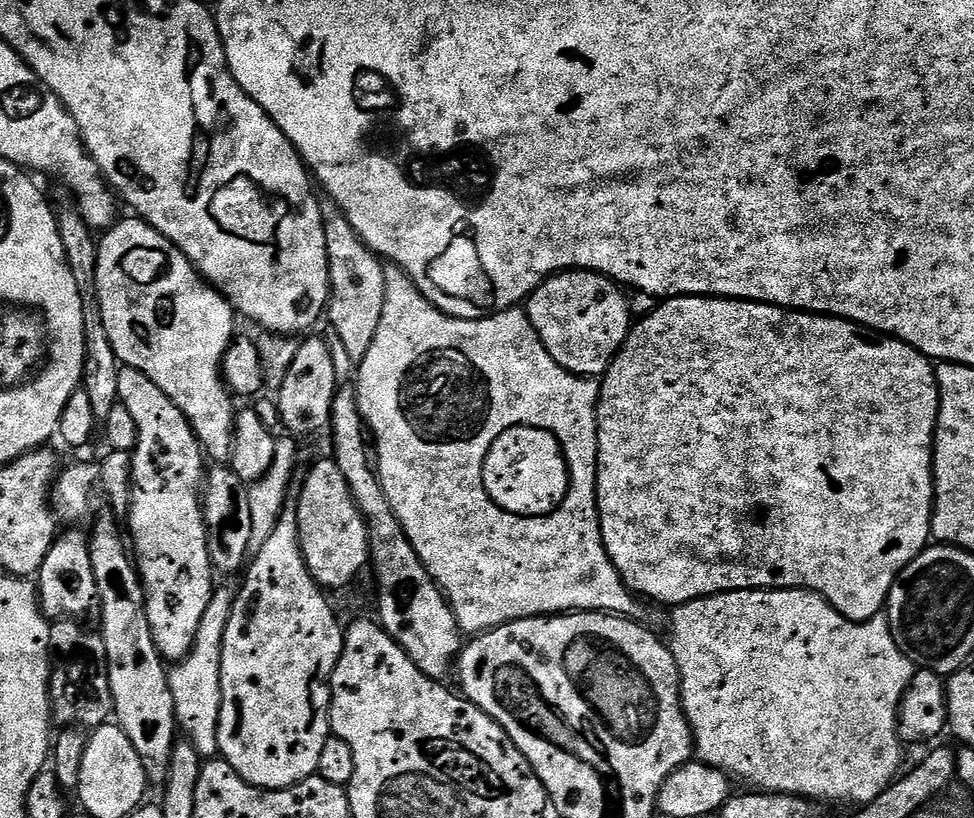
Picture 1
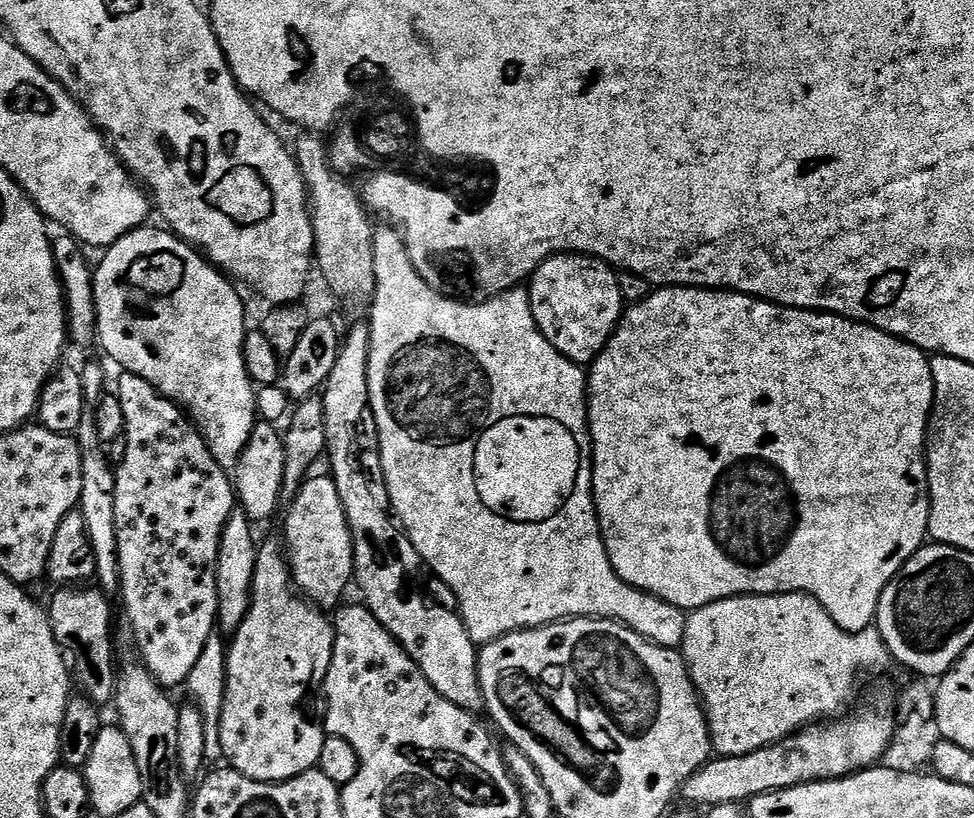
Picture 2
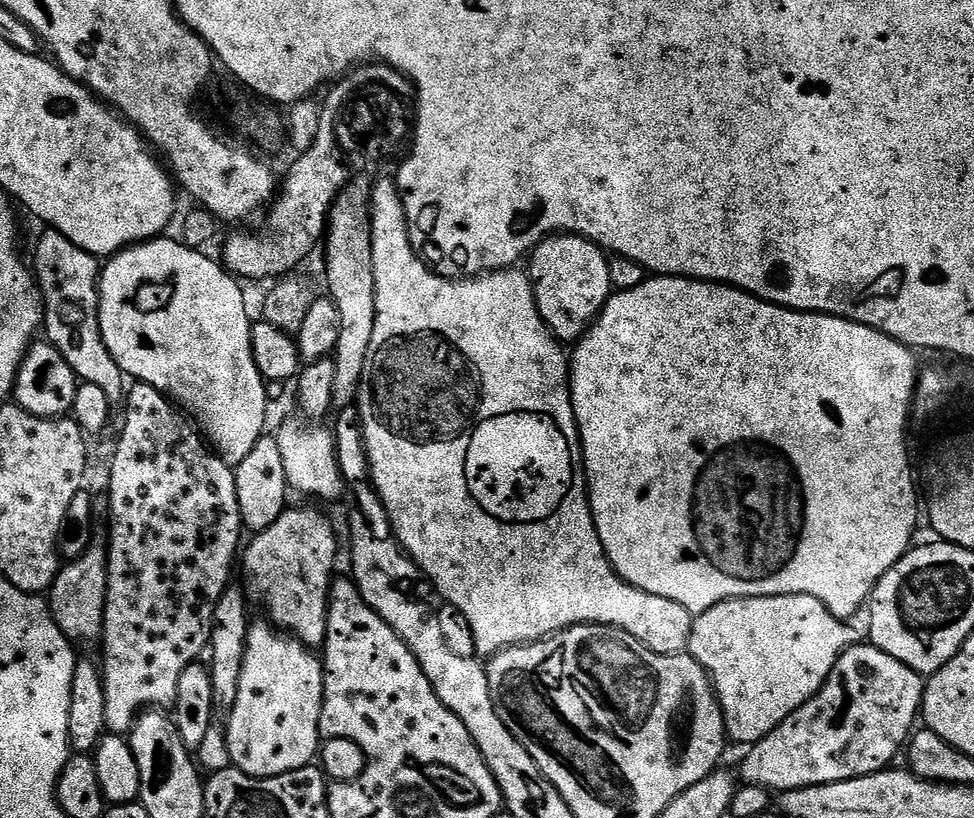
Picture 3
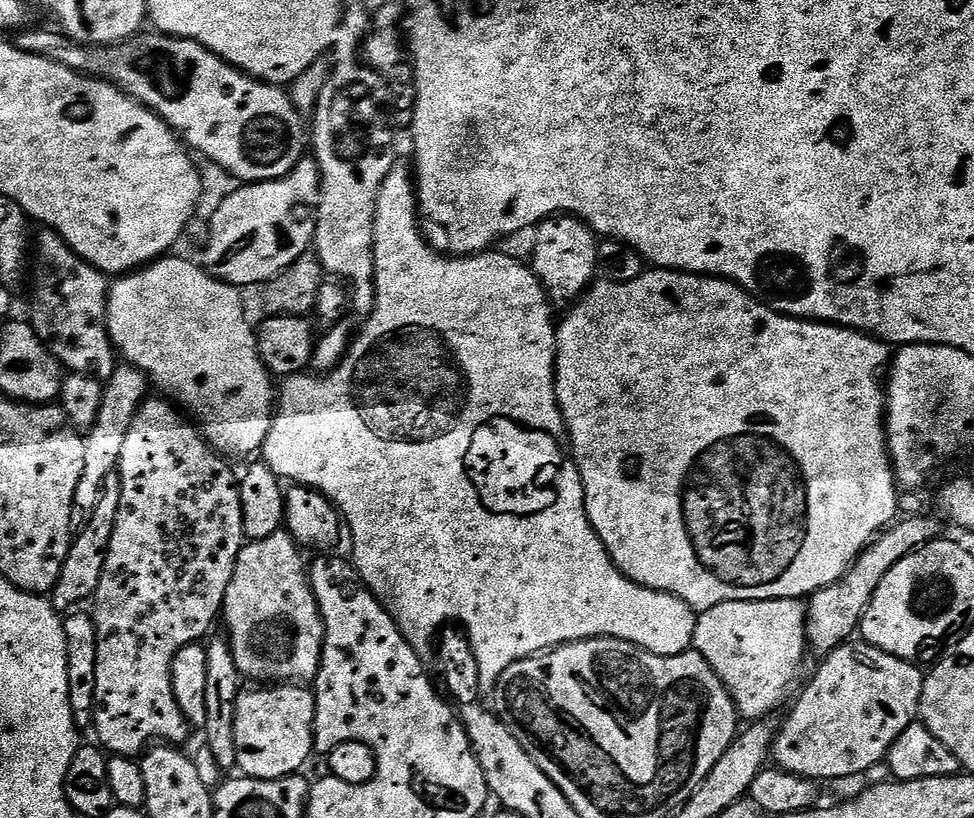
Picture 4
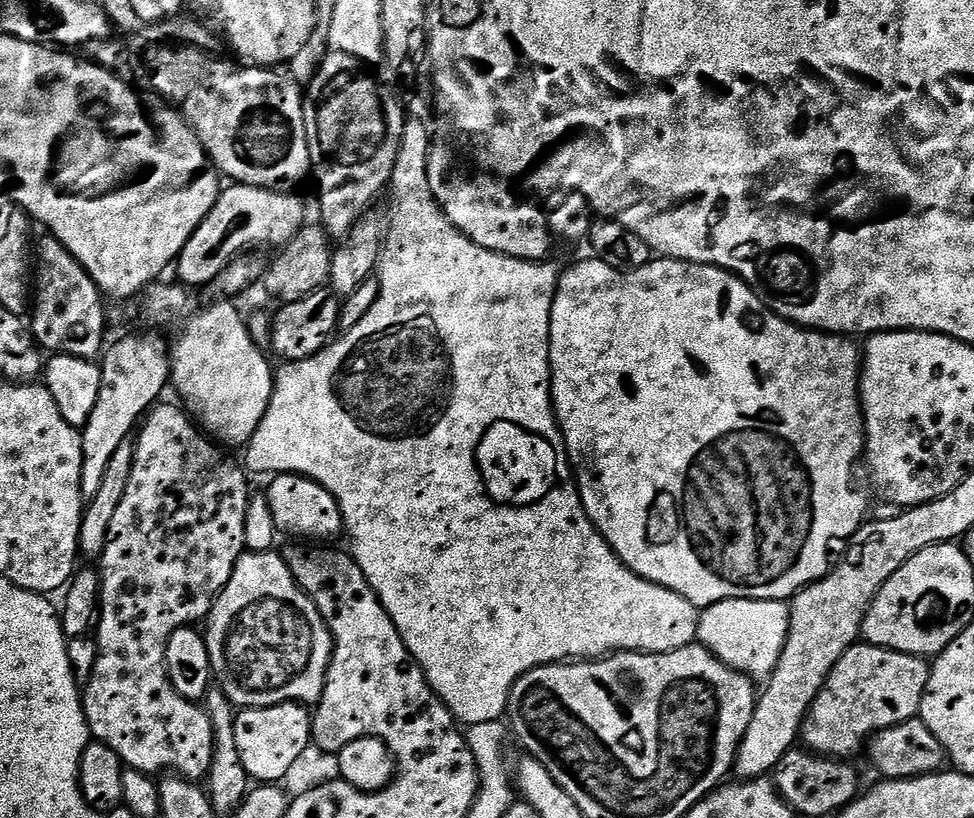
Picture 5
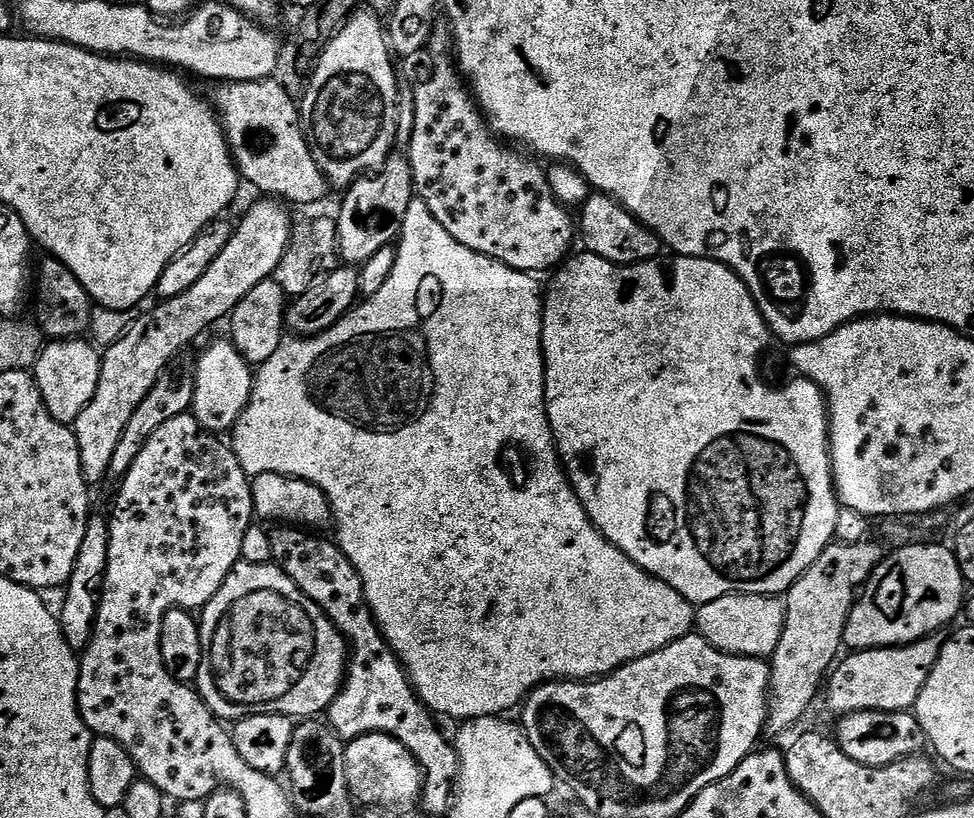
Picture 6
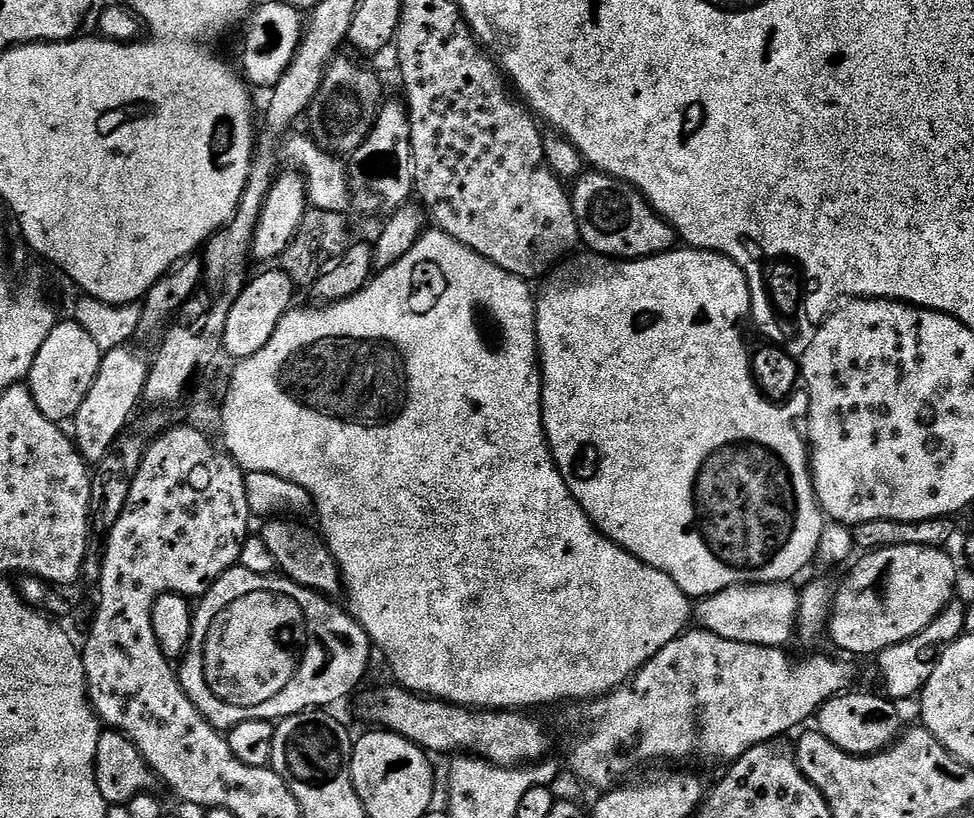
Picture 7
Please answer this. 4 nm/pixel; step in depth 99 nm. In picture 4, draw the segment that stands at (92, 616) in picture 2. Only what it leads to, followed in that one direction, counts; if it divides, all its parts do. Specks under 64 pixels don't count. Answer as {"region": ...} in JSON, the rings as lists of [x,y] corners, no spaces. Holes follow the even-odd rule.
{"region":[[[119,471],[111,472],[104,479],[104,485],[98,498],[98,506],[87,517],[84,529],[79,529],[73,539],[70,550],[66,554],[66,562],[62,562],[62,574],[58,574],[58,582],[52,587],[50,599],[57,612],[64,614],[75,609],[83,600],[91,601],[98,590],[98,582],[102,578],[102,566],[106,566],[106,554],[110,550],[110,538],[114,534],[114,522],[118,522],[118,506],[122,502],[122,482]]]}

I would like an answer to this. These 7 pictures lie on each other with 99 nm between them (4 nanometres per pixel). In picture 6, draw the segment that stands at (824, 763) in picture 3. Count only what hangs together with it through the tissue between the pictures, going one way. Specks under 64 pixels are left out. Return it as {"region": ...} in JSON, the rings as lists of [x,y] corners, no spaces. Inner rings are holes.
{"region":[[[938,631],[912,644],[901,644],[899,648],[865,648],[848,654],[852,656],[845,655],[826,680],[828,708],[833,717],[866,710],[907,712],[915,709],[918,694],[922,694],[922,686],[926,686],[926,678],[930,678],[930,670],[934,670],[942,654],[945,639],[945,633]]]}

